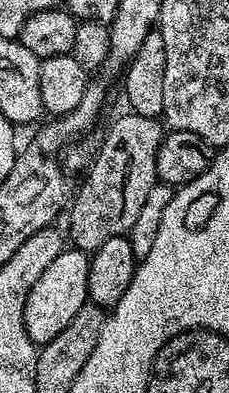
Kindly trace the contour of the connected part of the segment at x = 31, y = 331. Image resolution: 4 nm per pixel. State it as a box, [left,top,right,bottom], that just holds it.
[24,249,90,345]

